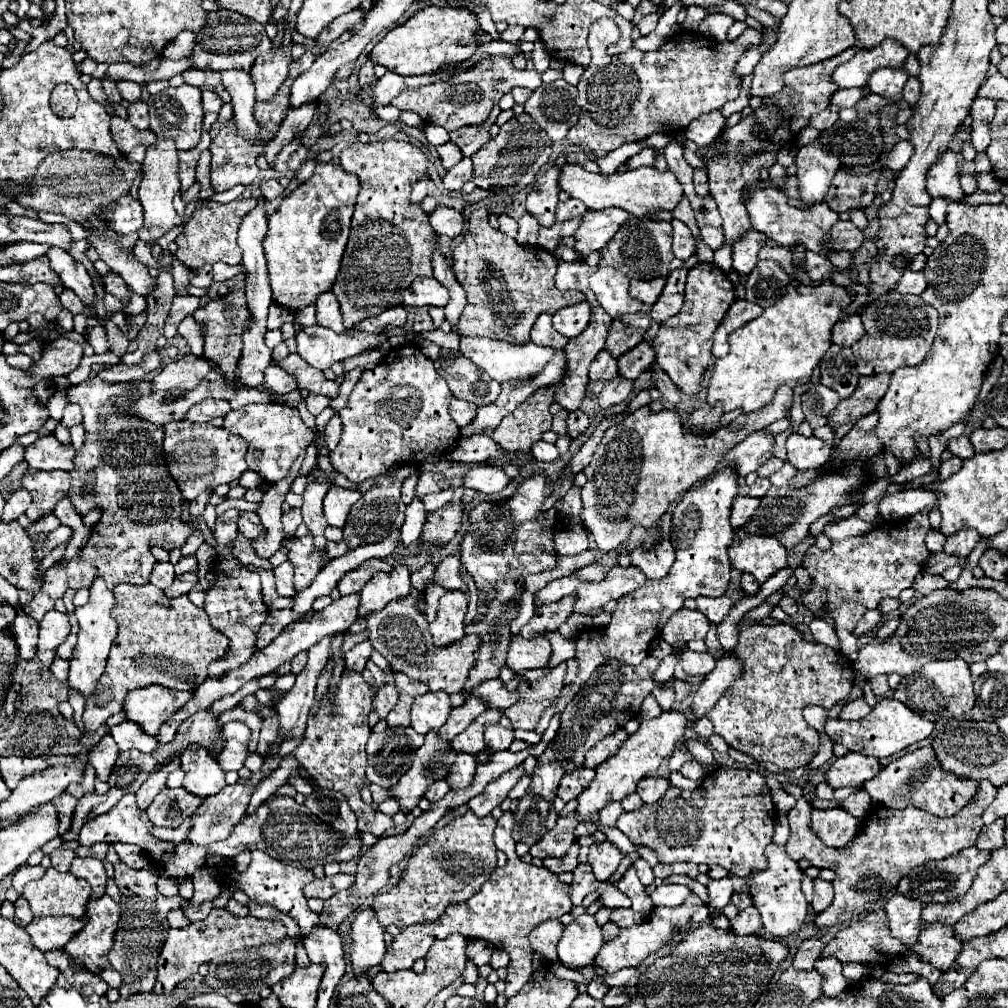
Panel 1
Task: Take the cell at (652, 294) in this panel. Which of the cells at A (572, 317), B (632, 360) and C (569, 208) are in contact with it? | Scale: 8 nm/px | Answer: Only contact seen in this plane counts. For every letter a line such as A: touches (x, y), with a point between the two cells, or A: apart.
A: apart
B: apart
C: apart

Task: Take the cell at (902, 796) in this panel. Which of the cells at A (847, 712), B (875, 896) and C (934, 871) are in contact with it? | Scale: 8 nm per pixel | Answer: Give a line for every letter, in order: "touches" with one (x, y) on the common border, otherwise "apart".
A: apart
B: touches (929, 812)
C: apart

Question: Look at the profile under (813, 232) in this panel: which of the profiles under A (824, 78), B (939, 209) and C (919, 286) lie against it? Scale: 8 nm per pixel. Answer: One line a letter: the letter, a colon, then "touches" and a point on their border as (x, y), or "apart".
A: touches (747, 213)
B: apart
C: apart

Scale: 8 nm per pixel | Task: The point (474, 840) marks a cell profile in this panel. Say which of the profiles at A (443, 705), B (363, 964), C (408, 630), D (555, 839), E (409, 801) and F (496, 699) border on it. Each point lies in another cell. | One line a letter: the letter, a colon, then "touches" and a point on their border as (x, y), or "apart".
A: apart
B: touches (375, 918)
C: apart
D: apart
E: apart
F: apart

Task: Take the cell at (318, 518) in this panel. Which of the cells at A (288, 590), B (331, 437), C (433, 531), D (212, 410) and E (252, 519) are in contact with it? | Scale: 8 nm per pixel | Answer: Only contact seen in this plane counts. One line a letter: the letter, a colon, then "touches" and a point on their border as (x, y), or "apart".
A: apart
B: apart
C: apart
D: apart
E: apart

